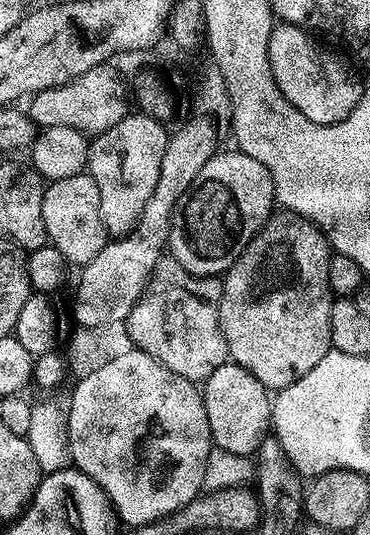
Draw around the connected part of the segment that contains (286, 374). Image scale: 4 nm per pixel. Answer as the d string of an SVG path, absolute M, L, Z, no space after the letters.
M279 209L222 276L219 324L230 362L249 369L272 392L278 393L305 377L333 349L333 296L329 285L332 254L333 248L318 225Z

